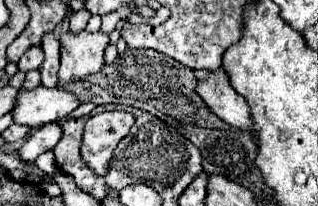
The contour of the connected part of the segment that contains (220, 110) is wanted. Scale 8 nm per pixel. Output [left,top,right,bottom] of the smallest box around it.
[197,69,255,135]

